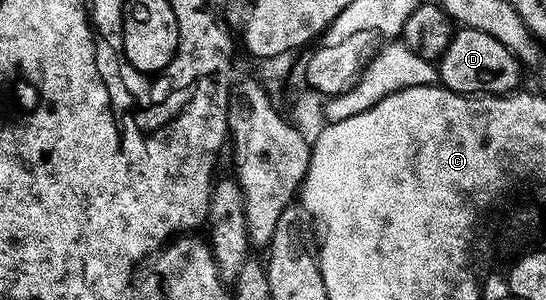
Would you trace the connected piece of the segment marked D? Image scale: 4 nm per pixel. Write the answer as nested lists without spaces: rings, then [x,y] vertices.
[[[460,27],[454,33],[445,50],[445,54],[437,61],[439,69],[438,83],[450,92],[461,92],[464,94],[510,94],[520,87],[519,71],[521,65],[515,53],[511,52],[493,34],[485,34],[481,30]]]

